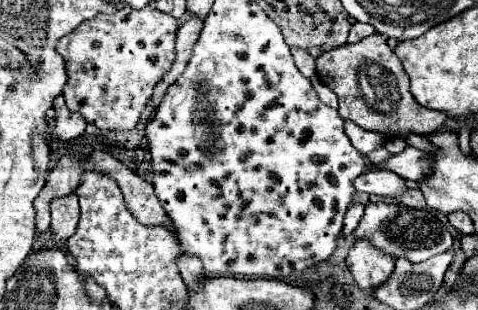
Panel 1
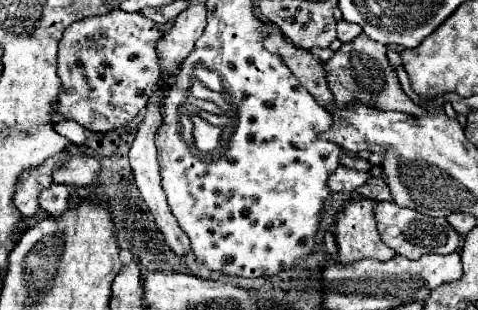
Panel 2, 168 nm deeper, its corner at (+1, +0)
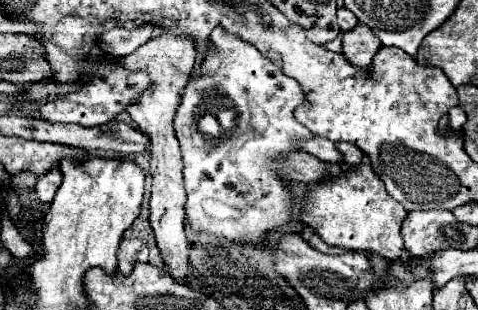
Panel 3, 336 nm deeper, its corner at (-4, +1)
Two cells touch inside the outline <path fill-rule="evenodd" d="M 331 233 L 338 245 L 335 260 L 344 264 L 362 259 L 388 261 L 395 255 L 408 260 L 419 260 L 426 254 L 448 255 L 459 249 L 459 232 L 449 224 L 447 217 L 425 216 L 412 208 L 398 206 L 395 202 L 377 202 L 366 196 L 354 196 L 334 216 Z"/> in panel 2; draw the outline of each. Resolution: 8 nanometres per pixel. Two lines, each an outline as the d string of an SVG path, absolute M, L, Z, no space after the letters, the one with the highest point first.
M355 195L353 200L348 200L340 208L340 212L335 214L333 230L331 231L336 245L338 245L338 255L335 260L344 264L351 264L351 261L362 259L385 262L396 255L396 251L383 242L380 231L378 231L378 221L375 217L377 203L377 200L372 200L372 198Z
M378 202L375 209L378 231L387 246L396 251L396 255L408 260L419 260L426 254L448 255L459 249L459 232L449 224L447 217L425 216L412 208L398 206L395 202Z

